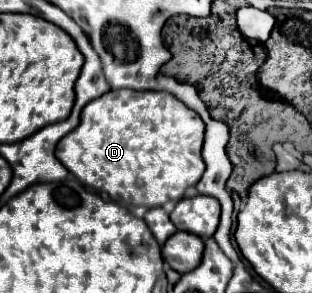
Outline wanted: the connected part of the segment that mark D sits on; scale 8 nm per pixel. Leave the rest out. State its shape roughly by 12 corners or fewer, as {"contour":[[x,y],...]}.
{"contour":[[109,90],[55,156],[115,202],[179,202],[205,124],[169,92]]}

